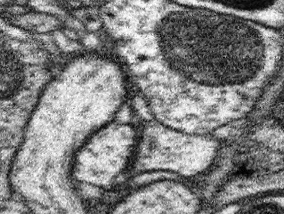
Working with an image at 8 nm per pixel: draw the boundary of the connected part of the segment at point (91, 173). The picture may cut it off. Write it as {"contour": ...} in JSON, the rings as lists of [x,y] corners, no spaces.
{"contour":[[[116,119],[105,124],[105,126],[106,128],[102,127],[100,130],[93,132],[87,142],[76,151],[71,170],[72,177],[78,183],[85,182],[110,190],[110,188],[116,186],[116,176],[122,174],[122,172],[126,172],[126,168],[132,162],[134,146],[137,146],[136,130],[131,123],[121,124]]]}

